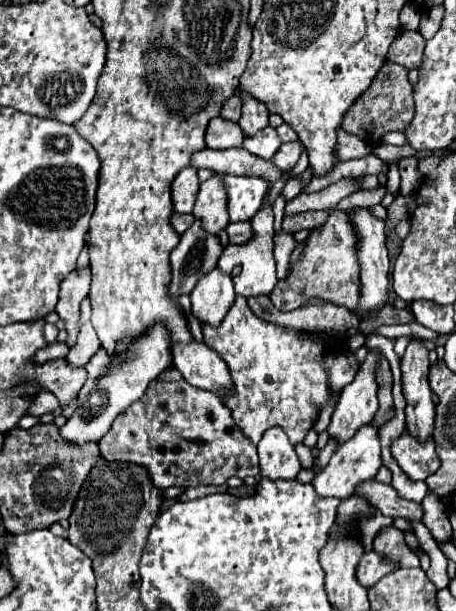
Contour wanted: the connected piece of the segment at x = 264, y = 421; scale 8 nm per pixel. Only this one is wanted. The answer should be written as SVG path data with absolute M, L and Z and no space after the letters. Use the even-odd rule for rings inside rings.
M242 296L236 298L230 314L218 328L202 326L202 334L204 344L222 356L230 368L236 394L224 404L232 410L236 426L254 444L272 426L280 426L292 444L302 442L316 416L314 404L324 406L330 400L326 370L322 368L322 352L328 348L296 338L296 332L290 328L256 318Z

